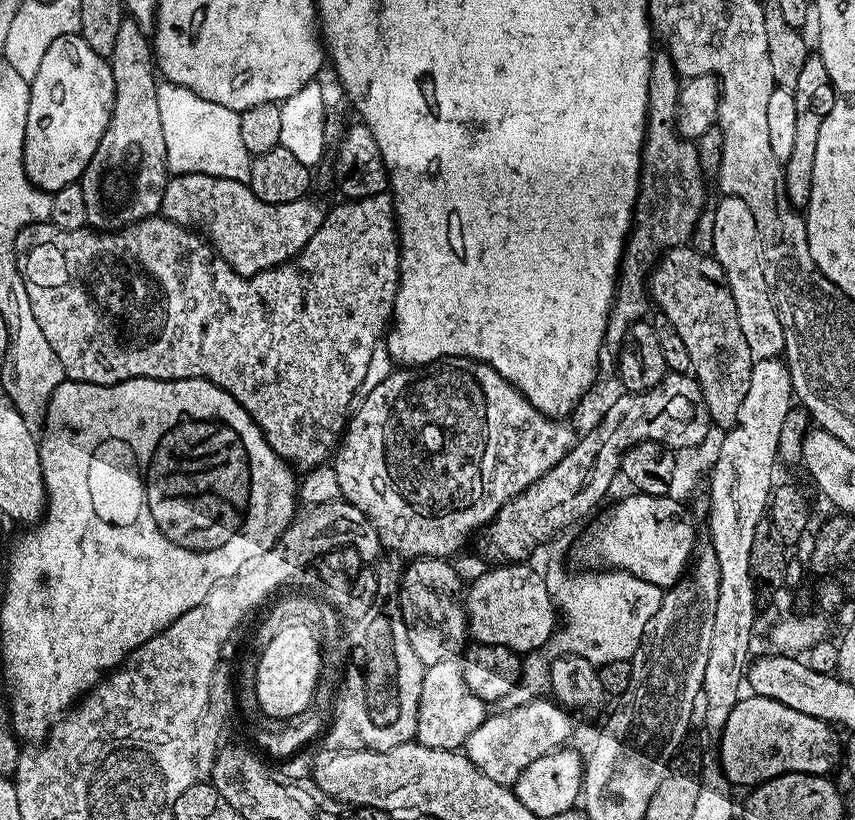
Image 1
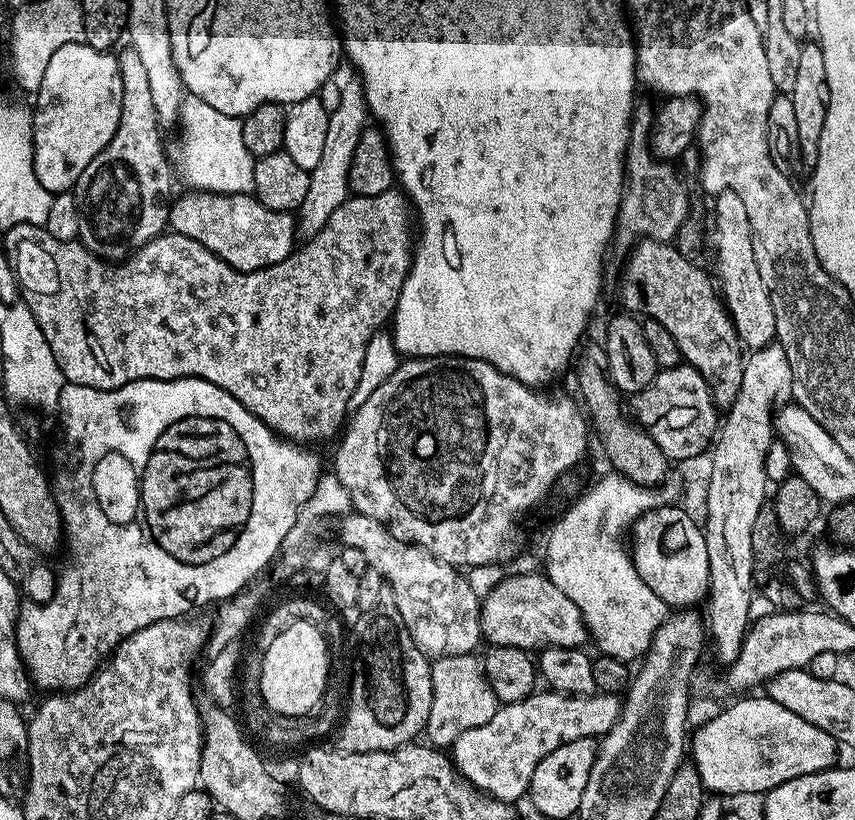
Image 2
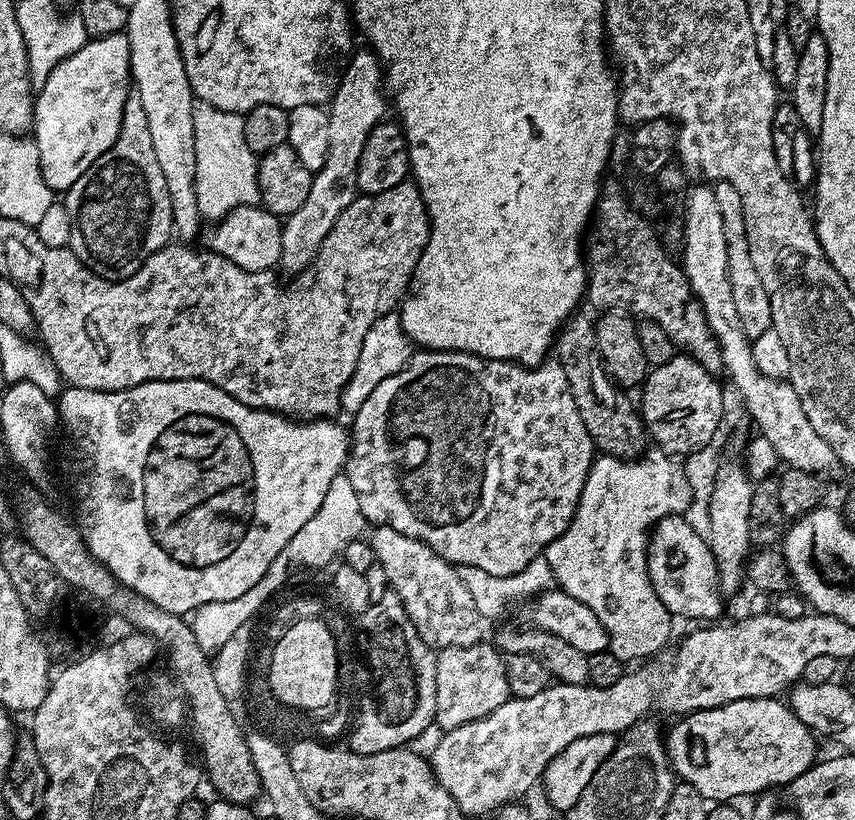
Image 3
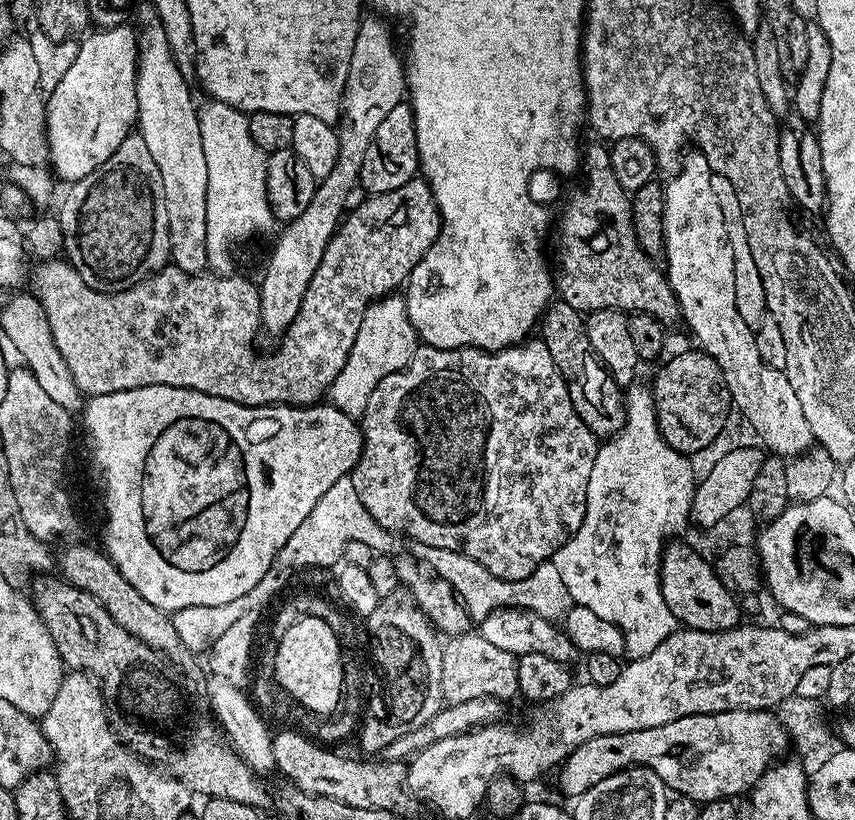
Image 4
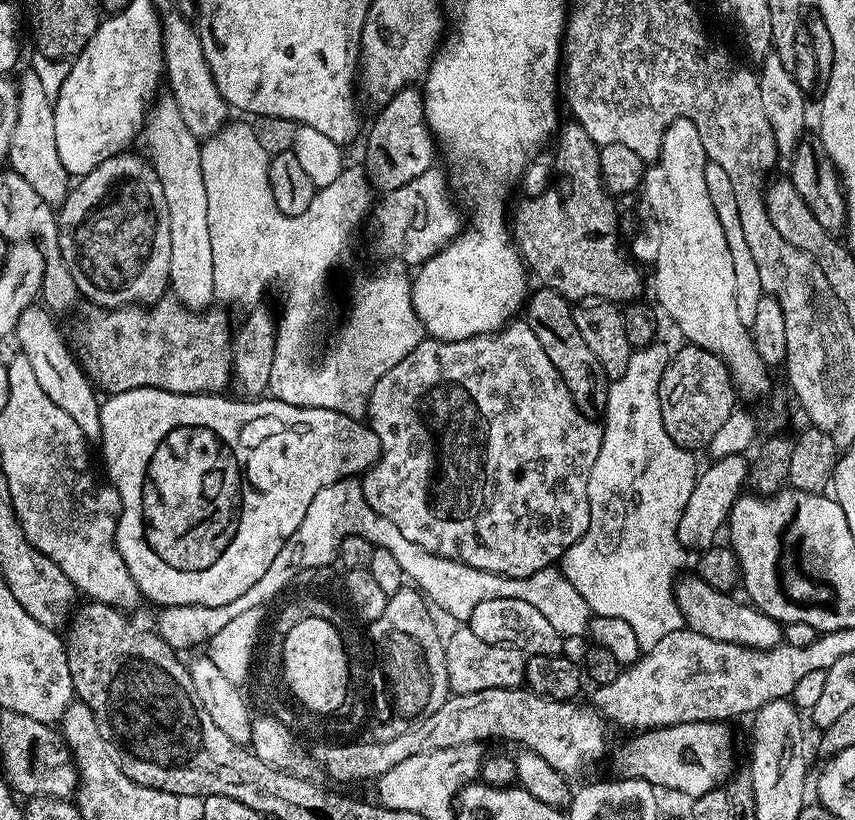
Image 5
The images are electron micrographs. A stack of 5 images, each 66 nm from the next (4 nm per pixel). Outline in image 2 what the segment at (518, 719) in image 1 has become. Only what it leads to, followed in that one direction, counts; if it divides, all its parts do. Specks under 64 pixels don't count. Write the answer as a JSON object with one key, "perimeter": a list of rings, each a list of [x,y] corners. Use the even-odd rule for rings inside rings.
{"perimeter":[[[536,690],[522,701],[497,707],[486,726],[466,730],[450,746],[450,759],[465,780],[496,800],[517,802],[529,795],[530,778],[546,754],[584,742],[587,736],[603,737],[620,717],[620,696],[565,696],[562,692]]]}

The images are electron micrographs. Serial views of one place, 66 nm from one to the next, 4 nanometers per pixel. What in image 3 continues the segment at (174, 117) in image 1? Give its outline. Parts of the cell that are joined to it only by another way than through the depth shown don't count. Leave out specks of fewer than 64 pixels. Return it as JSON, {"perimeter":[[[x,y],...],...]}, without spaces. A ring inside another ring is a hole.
{"perimeter":[[[200,102],[194,107],[196,139],[196,201],[205,221],[221,220],[227,212],[241,206],[260,204],[256,153],[246,146],[244,118],[241,113],[218,110]]]}

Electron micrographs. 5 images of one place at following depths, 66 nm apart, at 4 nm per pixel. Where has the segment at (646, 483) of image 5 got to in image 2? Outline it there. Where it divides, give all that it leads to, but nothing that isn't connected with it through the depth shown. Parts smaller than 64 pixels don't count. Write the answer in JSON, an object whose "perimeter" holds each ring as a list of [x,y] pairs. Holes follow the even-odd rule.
{"perimeter":[[[607,474],[592,489],[589,490],[585,496],[580,497],[574,501],[568,508],[568,513],[557,522],[552,528],[552,533],[548,536],[548,545],[544,548],[544,566],[546,569],[546,575],[550,582],[554,582],[554,586],[558,586],[558,590],[562,590],[562,594],[566,594],[566,598],[570,598],[570,602],[574,602],[574,606],[578,606],[578,610],[582,610],[582,618],[588,621],[588,631],[591,639],[596,640],[596,644],[600,647],[599,651],[604,654],[610,654],[614,658],[623,660],[625,662],[636,662],[643,657],[647,652],[650,642],[656,636],[656,632],[662,626],[664,617],[669,615],[670,608],[664,605],[664,600],[655,592],[653,585],[649,581],[643,580],[638,574],[638,570],[634,562],[632,561],[632,553],[626,547],[626,537],[629,535],[630,529],[636,520],[644,512],[650,512],[654,508],[659,508],[661,504],[665,503],[666,496],[660,493],[660,490],[656,488],[643,488],[642,486],[635,484],[634,482],[626,479],[619,474]]]}

